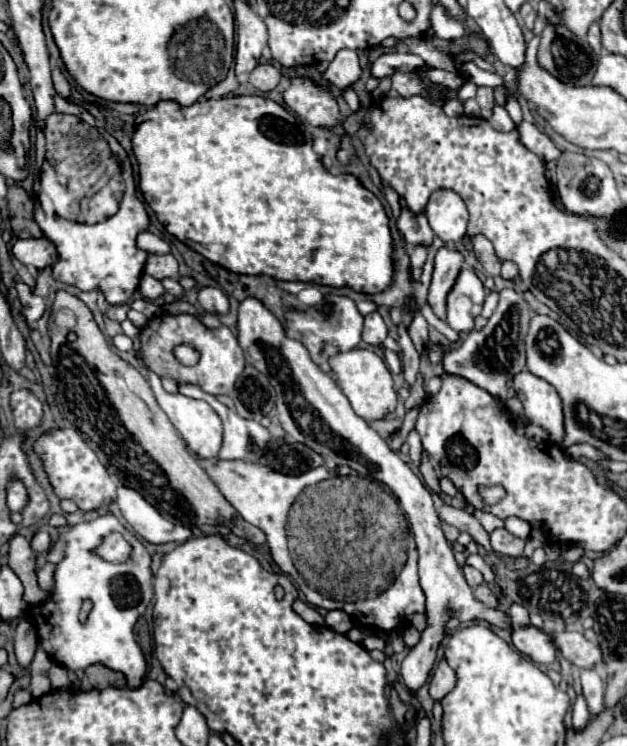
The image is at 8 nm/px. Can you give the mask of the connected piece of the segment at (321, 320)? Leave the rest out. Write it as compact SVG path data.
M325 297L323 307L307 307L305 311L289 309L285 313L285 335L303 343L311 355L311 359L319 365L319 369L333 377L333 371L329 367L329 359L341 351L355 349L361 341L361 327L363 327L363 315L357 311L355 303L347 297Z

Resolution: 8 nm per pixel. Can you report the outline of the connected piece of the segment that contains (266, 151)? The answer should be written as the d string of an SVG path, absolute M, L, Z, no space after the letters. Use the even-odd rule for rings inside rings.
M239 95L239 97L223 97L223 99L203 99L189 107L183 107L175 101L161 101L153 109L141 113L137 117L137 127L133 135L133 153L139 161L139 189L143 191L145 201L157 213L157 219L165 225L165 229L175 235L179 241L189 245L193 251L203 255L205 259L233 271L245 275L269 275L281 281L303 281L317 283L329 287L349 287L357 293L381 293L389 287L393 279L393 239L389 231L389 217L383 209L381 201L351 173L333 175L329 173L317 153L313 151L313 137L307 133L305 125L291 115L285 107L271 99L255 97L255 95Z

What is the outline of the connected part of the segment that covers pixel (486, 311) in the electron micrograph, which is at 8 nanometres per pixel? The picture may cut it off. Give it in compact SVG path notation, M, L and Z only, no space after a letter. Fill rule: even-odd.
M497 291L487 293L487 297L485 297L485 301L483 301L483 311L481 311L481 317L489 319L489 317L493 315L493 311L495 311L495 307L497 307L497 299L499 299L499 293L497 293Z

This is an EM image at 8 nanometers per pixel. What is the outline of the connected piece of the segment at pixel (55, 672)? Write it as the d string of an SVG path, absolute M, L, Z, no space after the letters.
M53 665L49 669L49 679L51 679L53 689L67 689L71 685L71 681L67 679L67 671L61 665Z

